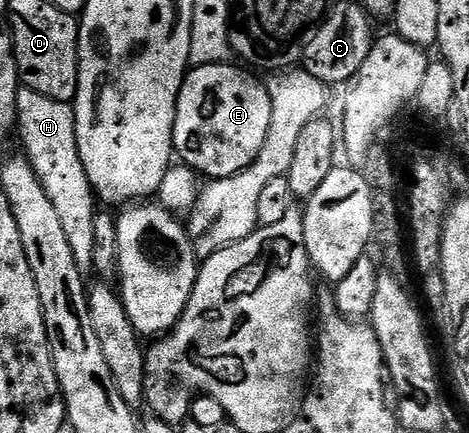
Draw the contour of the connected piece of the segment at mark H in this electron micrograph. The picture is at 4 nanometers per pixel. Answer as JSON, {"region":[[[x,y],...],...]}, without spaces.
{"region":[[[23,87],[17,95],[17,137],[23,140],[22,152],[41,179],[45,195],[53,199],[57,215],[61,215],[65,239],[73,251],[79,270],[90,274],[94,267],[94,218],[97,212],[95,189],[83,170],[81,155],[77,151],[77,127],[74,104],[49,99],[37,91]]]}

